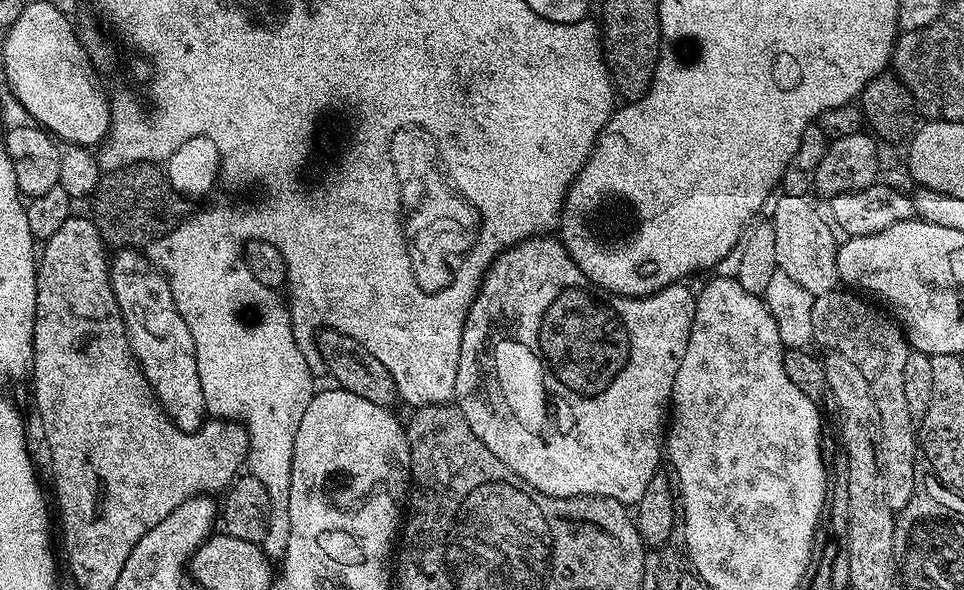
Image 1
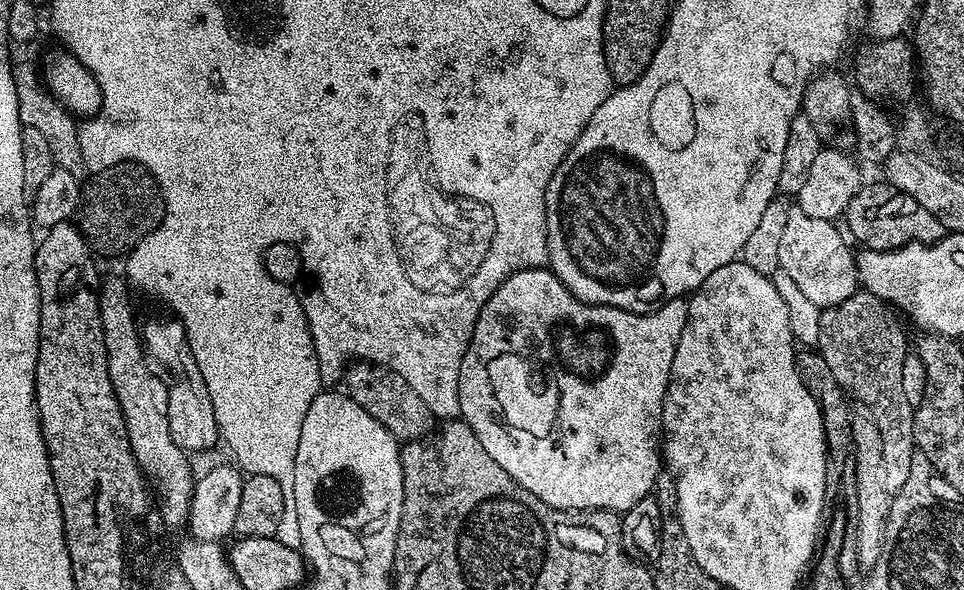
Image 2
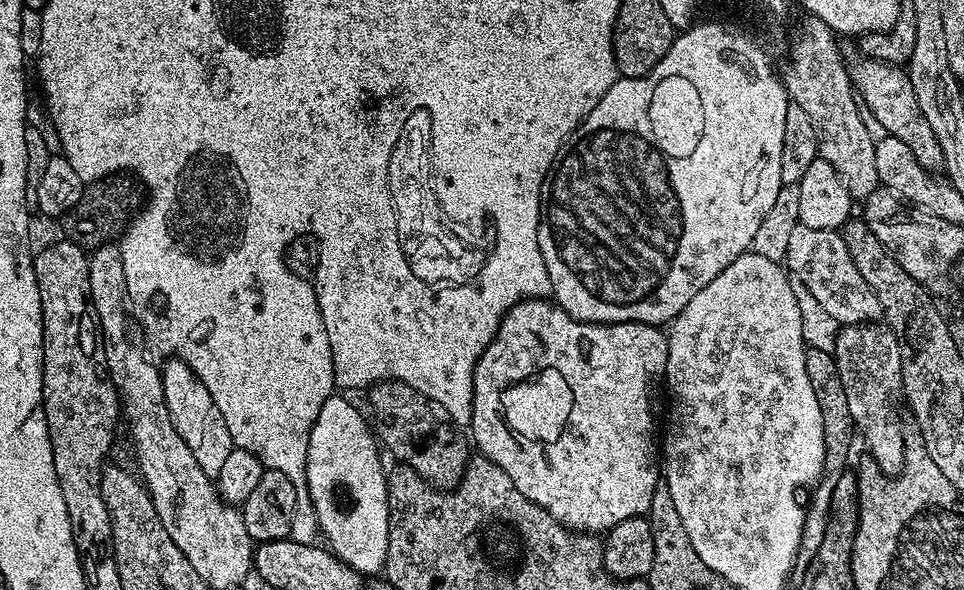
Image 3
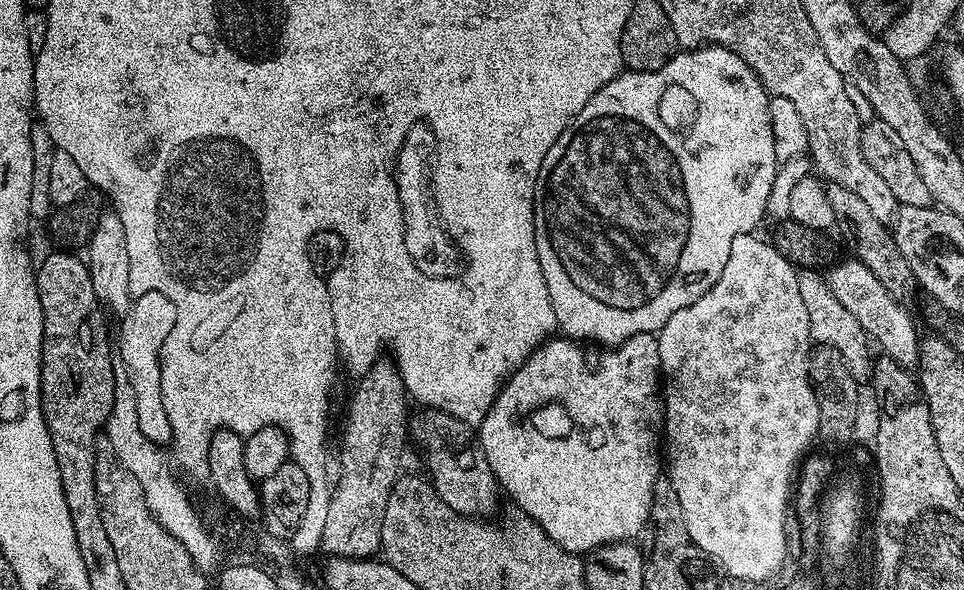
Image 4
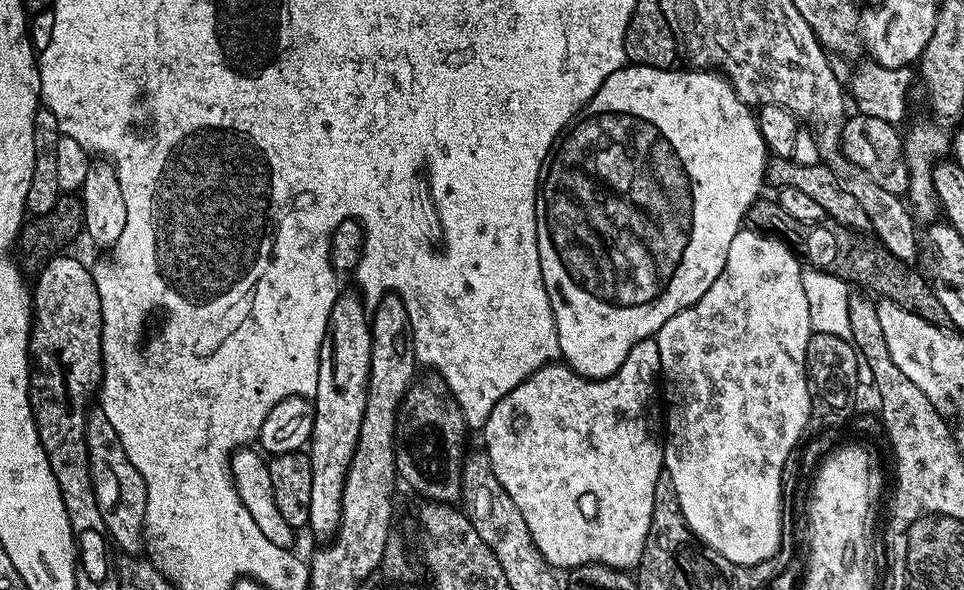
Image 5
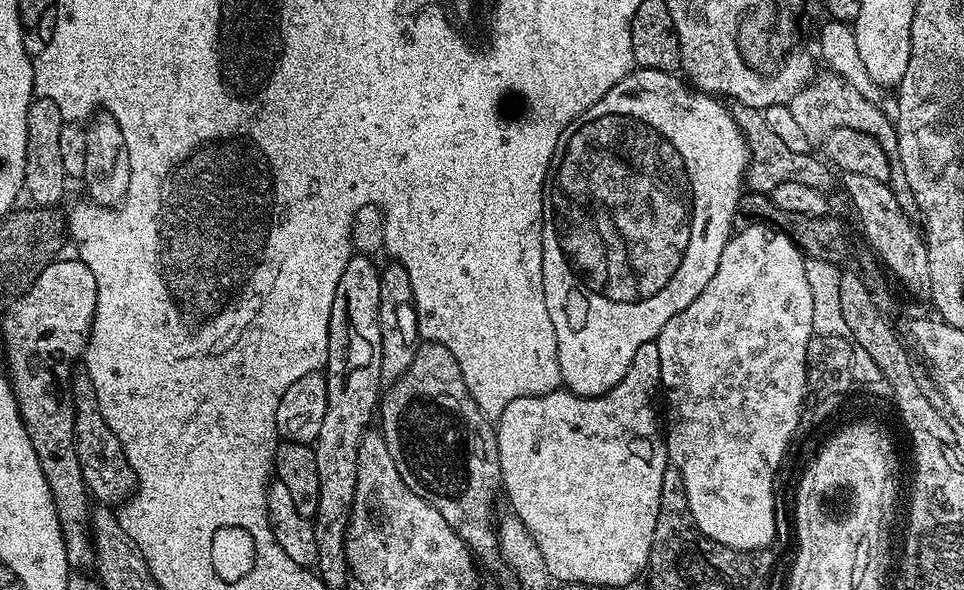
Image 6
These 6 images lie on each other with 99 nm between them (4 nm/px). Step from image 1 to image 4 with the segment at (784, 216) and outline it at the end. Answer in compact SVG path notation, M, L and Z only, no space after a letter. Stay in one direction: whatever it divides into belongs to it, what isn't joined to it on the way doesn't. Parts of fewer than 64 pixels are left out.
M847 259L826 272L828 288L834 298L838 298L838 302L842 302L846 310L850 310L850 314L858 320L865 334L884 347L883 355L895 360L904 369L911 369L920 359L921 337L916 336L916 324L912 321L911 314L904 309L907 307L888 293L886 286L882 286L882 282L878 282L878 278L874 278L874 274L866 270L862 261Z

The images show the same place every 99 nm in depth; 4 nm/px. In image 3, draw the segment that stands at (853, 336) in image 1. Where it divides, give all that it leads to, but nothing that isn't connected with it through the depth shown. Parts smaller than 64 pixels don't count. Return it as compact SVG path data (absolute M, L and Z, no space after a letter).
M883 322L867 324L849 324L841 327L836 334L836 351L834 353L838 374L842 378L842 386L846 390L846 398L850 402L850 418L855 431L864 435L864 448L876 460L881 470L893 477L899 475L903 468L906 438L904 428L900 425L900 412L892 403L902 392L902 354L896 333Z

